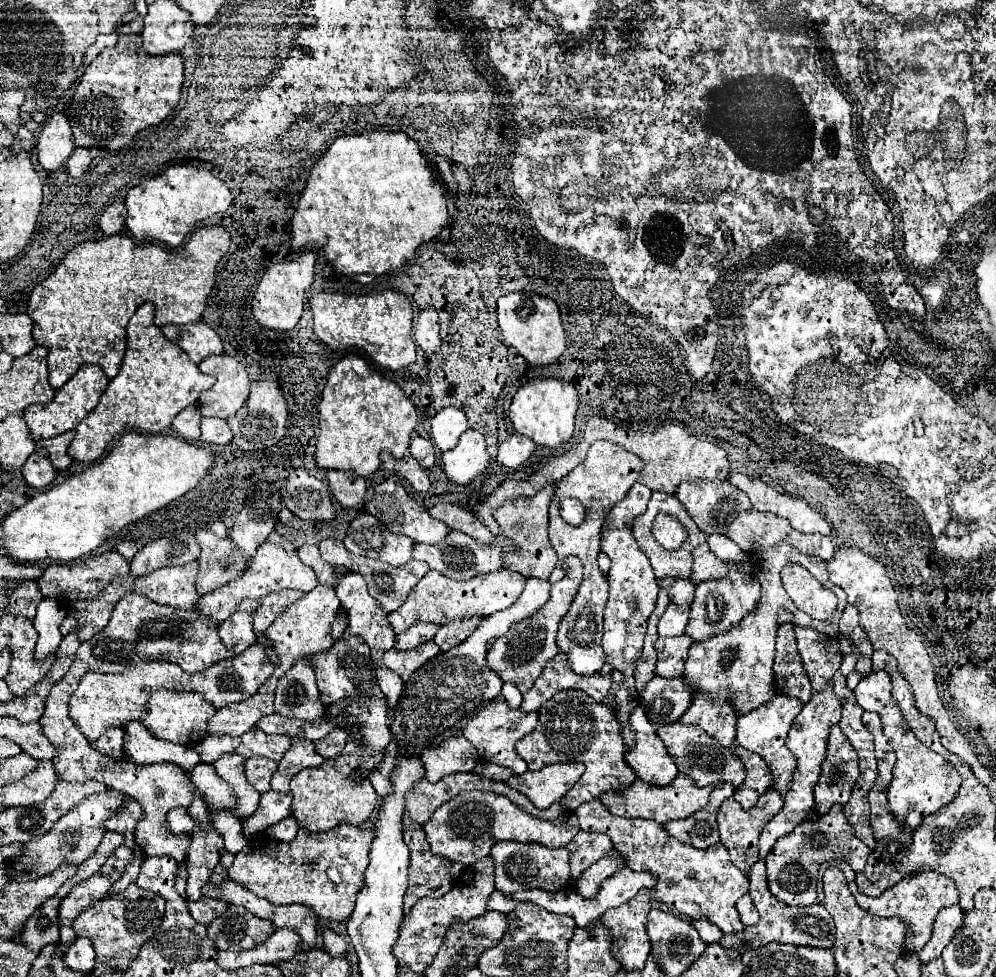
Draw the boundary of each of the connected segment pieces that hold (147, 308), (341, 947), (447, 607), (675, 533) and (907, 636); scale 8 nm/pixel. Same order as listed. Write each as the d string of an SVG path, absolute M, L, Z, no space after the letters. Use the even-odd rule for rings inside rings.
M150 302L142 304L130 318L126 328L126 354L120 372L110 380L96 408L78 424L76 436L68 448L70 458L80 462L96 462L116 436L130 430L160 434L170 428L180 410L196 404L200 392L212 388L214 376L202 374L180 346L164 338L160 328L154 326L152 318L154 304Z
M322 926L320 930L322 930L322 936L324 936L326 952L330 952L332 956L344 956L344 954L346 954L346 950L348 950L348 946L346 946L344 938L342 938L342 936L338 936L338 934L336 934L332 928L328 928L328 926Z
M508 568L498 570L498 572L490 572L490 574L482 574L482 576L476 576L474 580L466 580L466 582L450 580L450 578L442 576L440 572L430 570L418 582L418 586L412 588L406 602L396 612L388 614L388 622L396 634L402 634L412 624L416 624L420 620L434 622L434 624L446 624L446 622L456 620L456 618L488 616L488 614L494 614L498 610L512 606L518 600L518 596L522 594L524 584L526 584L526 578L514 570L508 570Z
M658 514L654 518L654 538L658 540L658 544L666 550L678 550L684 542L686 542L686 528L682 528L682 524L678 520L674 520L670 514Z
M842 546L842 548L836 548L834 558L828 562L828 576L836 586L840 586L846 592L848 602L854 602L854 606L858 608L860 624L868 632L874 650L882 648L898 660L898 670L902 672L902 676L906 676L906 680L912 686L916 708L936 722L936 730L942 740L942 730L948 730L944 728L944 718L948 710L944 708L944 702L938 692L936 670L924 646L922 636L918 636L912 628L908 628L906 620L902 618L898 600L896 600L896 590L888 578L884 564L880 564L876 558L868 556L856 546Z

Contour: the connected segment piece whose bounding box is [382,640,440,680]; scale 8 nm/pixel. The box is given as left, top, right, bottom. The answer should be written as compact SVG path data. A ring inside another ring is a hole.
M430 640L430 642L424 642L420 648L406 650L406 652L392 648L384 654L382 660L390 670L398 672L402 680L408 680L414 674L414 670L418 670L424 662L428 662L430 658L434 658L438 654L440 654L440 648L436 646L436 642Z

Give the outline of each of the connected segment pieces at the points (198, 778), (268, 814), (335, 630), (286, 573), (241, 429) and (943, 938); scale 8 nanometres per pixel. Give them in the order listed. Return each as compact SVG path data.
M204 762L196 764L192 772L192 782L204 794L204 800L210 808L230 810L234 806L234 792L230 790L228 784L224 784L224 780L216 776L212 764L204 764Z
M268 790L260 798L260 806L258 806L256 814L242 820L244 834L250 836L250 834L264 832L266 826L272 826L272 824L288 818L290 814L292 814L292 796L290 796L290 792L284 794L284 792Z
M340 610L340 612L336 614L332 626L330 626L330 636L332 636L334 642L340 640L340 636L342 636L344 630L346 630L346 626L348 626L348 614L346 614L346 610Z
M268 540L256 550L254 558L250 558L248 564L250 566L234 582L218 588L216 592L200 596L198 608L202 608L202 612L206 616L214 618L218 624L222 624L230 616L230 612L234 612L234 608L240 604L240 600L244 600L244 598L262 598L262 596L266 596L270 592L278 592L282 588L310 592L318 584L318 580L316 580L314 572L310 570L310 566L302 564L302 560L296 554L288 556L280 546L276 546L276 544L268 542Z
M270 380L252 382L250 396L246 398L244 406L238 410L238 416L228 420L230 430L234 432L232 444L236 444L240 450L246 450L246 452L262 452L262 450L274 448L274 444L278 444L282 436L286 436L288 432L288 416L290 416L288 406L280 392L278 382L270 382Z
M958 904L942 908L936 916L934 922L934 934L928 940L928 944L922 948L922 952L918 952L920 960L932 960L938 958L942 954L942 950L948 946L948 942L952 940L954 932L962 926L962 908Z

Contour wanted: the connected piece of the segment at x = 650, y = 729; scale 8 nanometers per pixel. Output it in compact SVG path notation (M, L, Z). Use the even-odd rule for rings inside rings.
M638 706L632 712L630 722L636 730L636 746L630 752L626 752L628 766L644 782L658 786L672 784L678 776L678 768L666 754L662 740L656 736L656 726L650 720L646 720L642 706Z

